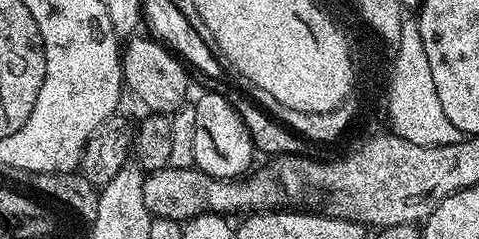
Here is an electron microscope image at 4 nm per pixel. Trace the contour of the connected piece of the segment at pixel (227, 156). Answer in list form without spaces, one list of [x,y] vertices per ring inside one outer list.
[[[206,93],[193,104],[196,107],[196,136],[192,147],[196,168],[213,177],[241,178],[256,158],[256,150],[248,135],[248,127],[244,127],[244,119],[240,119],[236,111],[234,101],[222,93]]]

